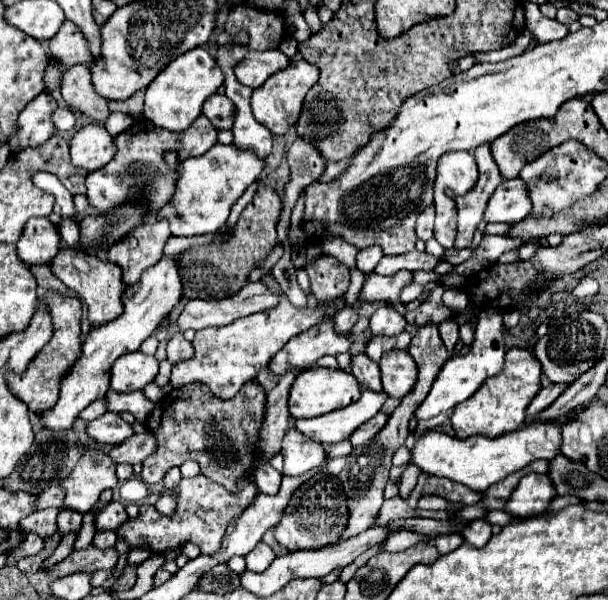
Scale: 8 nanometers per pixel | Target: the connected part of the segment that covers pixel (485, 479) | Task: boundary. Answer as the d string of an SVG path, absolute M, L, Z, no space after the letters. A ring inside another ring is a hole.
M571 410L563 420L529 420L523 428L501 434L497 438L473 436L473 438L455 438L443 432L425 432L417 438L413 448L413 462L421 472L429 476L445 476L455 482L461 482L477 492L485 492L489 486L505 480L509 474L529 466L533 460L553 460L561 454L561 426L563 422L577 420L577 410Z

